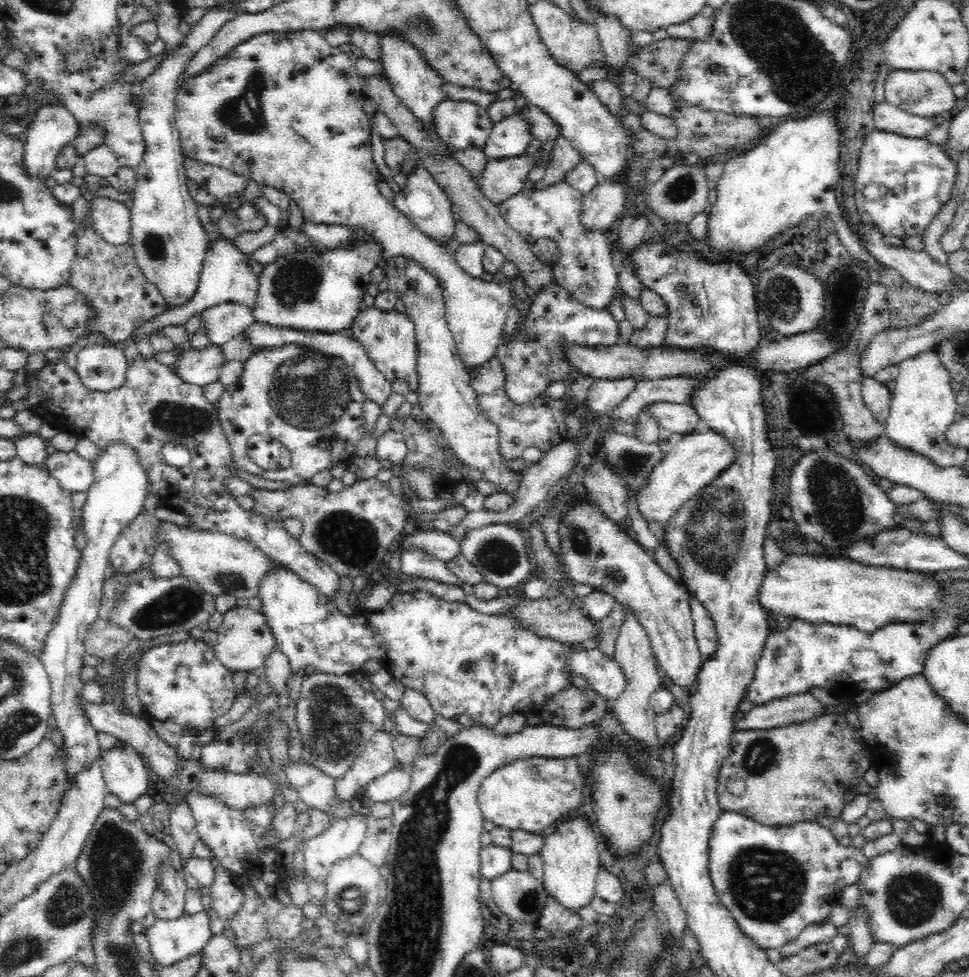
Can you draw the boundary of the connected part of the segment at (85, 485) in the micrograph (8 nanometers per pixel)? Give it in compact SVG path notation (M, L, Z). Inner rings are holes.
M56 451L50 458L46 459L45 463L51 475L60 483L60 486L71 493L85 493L94 480L93 462L82 458L76 451Z

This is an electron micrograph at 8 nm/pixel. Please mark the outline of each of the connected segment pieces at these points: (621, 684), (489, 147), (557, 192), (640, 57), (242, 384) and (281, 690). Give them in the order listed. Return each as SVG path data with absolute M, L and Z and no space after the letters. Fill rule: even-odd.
M573 645L568 665L573 674L585 678L609 703L615 701L625 689L626 677L615 655L606 657L597 647L587 650L579 645Z
M511 115L495 123L484 148L486 163L489 160L524 155L534 138L523 116Z
M564 181L543 190L524 188L498 205L500 216L525 242L533 246L538 240L552 240L558 246L561 256L552 268L557 284L584 306L602 310L613 298L619 273L611 262L608 235L583 225L582 207L583 195Z
M664 38L642 47L638 53L627 59L635 73L650 79L653 85L671 87L679 81L684 57L691 41L683 38Z
M287 344L283 347L258 349L246 359L237 384L226 388L220 400L216 401L215 407L218 411L218 421L228 439L235 468L246 470L266 480L302 486L318 472L346 463L353 456L356 444L366 432L362 417L364 399L359 380L342 359L320 354L296 344ZM252 434L267 434L279 440L290 451L291 465L273 472L262 470L248 455L247 442Z
M277 648L264 664L262 672L265 673L267 683L273 688L278 696L278 708L288 706L289 690L286 687L286 680L292 674L288 658Z

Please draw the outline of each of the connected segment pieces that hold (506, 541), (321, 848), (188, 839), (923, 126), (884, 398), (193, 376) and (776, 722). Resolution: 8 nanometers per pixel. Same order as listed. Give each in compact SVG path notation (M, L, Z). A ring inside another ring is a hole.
M491 524L465 534L459 542L461 554L481 571L486 583L500 589L519 587L533 576L533 568L528 560L530 549L524 536L507 524Z
M358 815L333 820L322 833L304 843L306 876L326 888L327 876L336 862L357 852L364 840L367 822Z
M186 801L172 805L167 810L165 822L173 842L177 846L178 854L182 859L188 860L195 856L192 853L192 846L199 839L196 832L196 821L194 813Z
M888 102L876 103L872 112L875 129L904 137L925 138L928 130L938 125L938 115L920 117Z
M863 376L861 396L864 404L870 409L873 417L884 425L889 415L892 402L891 385L876 380L872 376Z
M210 344L203 349L184 349L173 370L184 382L205 388L218 381L225 364L226 359L221 347Z
M808 691L804 694L797 694L779 698L763 705L756 705L753 710L744 713L742 719L736 720L735 732L748 730L769 730L779 728L782 725L790 725L799 721L808 721L814 717L820 717L824 713L824 705Z

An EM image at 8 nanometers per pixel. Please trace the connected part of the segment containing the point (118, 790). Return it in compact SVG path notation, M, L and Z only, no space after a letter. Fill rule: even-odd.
M128 744L104 752L101 769L108 792L124 804L134 802L138 796L152 789L148 770L139 752Z

